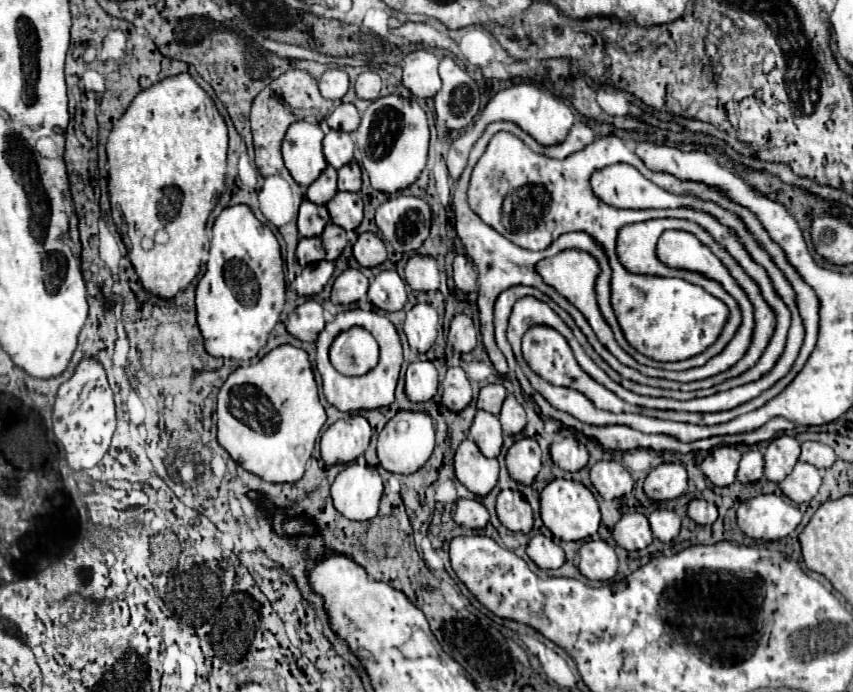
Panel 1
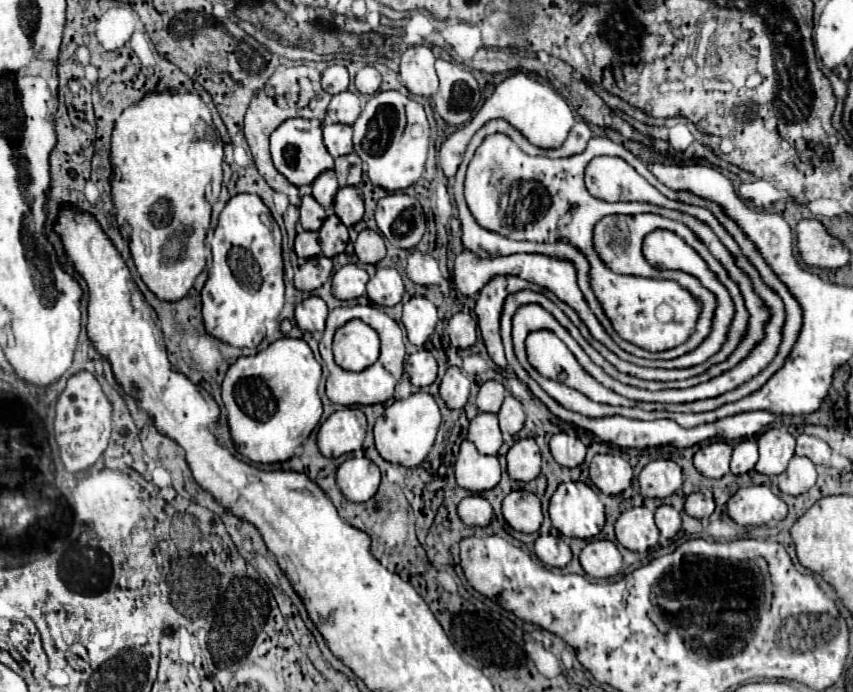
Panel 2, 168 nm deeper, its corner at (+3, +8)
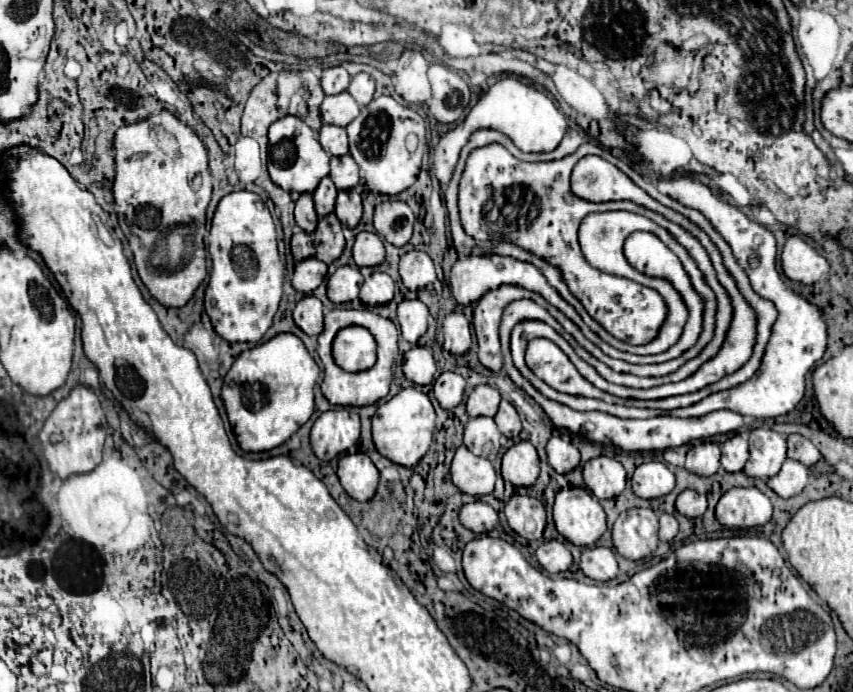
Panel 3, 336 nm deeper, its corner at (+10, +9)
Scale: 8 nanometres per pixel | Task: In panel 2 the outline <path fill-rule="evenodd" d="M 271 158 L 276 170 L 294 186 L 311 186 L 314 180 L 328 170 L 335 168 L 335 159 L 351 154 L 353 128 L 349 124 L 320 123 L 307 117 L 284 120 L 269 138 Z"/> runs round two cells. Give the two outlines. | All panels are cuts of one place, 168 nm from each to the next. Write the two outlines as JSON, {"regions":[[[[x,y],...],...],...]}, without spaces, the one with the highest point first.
{"regions":[[[[295,117],[284,120],[269,138],[271,158],[276,170],[294,186],[311,186],[314,180],[328,170],[335,168],[335,158],[328,153],[323,141],[323,123]]],[[[323,123],[323,141],[332,158],[351,154],[353,148],[353,128],[349,124]]]]}

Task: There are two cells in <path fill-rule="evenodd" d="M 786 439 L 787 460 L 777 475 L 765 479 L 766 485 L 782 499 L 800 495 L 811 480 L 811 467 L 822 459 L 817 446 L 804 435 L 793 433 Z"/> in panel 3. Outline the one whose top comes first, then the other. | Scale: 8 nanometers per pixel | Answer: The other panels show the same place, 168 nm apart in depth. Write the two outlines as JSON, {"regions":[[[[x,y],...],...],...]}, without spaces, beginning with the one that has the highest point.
{"regions":[[[[793,433],[786,436],[787,439],[787,452],[788,459],[799,461],[803,465],[811,469],[820,459],[822,455],[810,439],[804,435]]],[[[788,459],[783,463],[777,475],[766,478],[766,485],[782,499],[790,499],[796,497],[804,491],[805,486],[808,485],[812,477],[811,469],[794,461]]]]}

